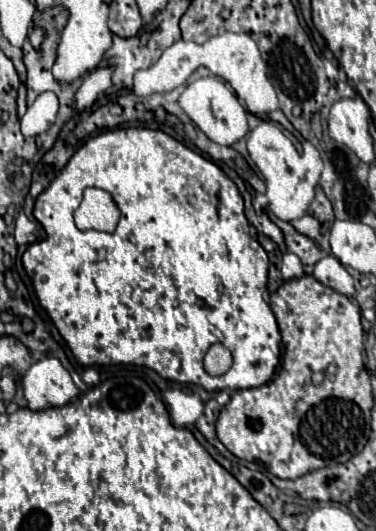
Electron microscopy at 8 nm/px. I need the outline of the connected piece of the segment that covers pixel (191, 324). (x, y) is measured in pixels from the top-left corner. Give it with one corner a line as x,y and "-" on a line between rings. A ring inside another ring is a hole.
118,127
104,131
92,139
88,139
68,161
68,165
62,169
62,173
52,181
52,185
36,199
34,207
34,217
40,221
44,229
42,241
34,241
28,245
26,253
22,255
22,263
26,273
34,281
34,291
40,301
40,305
46,309
50,319
54,321
56,329
68,343
74,359
83,367
118,365
118,363
130,363
130,365
144,365
148,369
154,369
160,377
176,383
194,383
204,387
206,391
222,391
222,389
252,389
268,383
275,374
276,367
280,363
280,331
276,325
276,317
264,299
266,295
266,279
268,279
268,255
260,247
256,239
250,237
248,221
244,217
244,201
236,189
236,185
206,157
200,153
194,153
186,145
178,143
174,137
162,133
162,131
152,131
144,127
-
86,187
98,187
108,193
112,193
114,201
120,207
120,235
118,233
100,233
100,231
78,231
72,219
74,209
78,207
78,201
82,199
82,191
-
222,343
226,349
230,349
234,357
234,365
230,371
226,371
220,377
212,377
204,371
202,359
204,353
208,351
210,345

